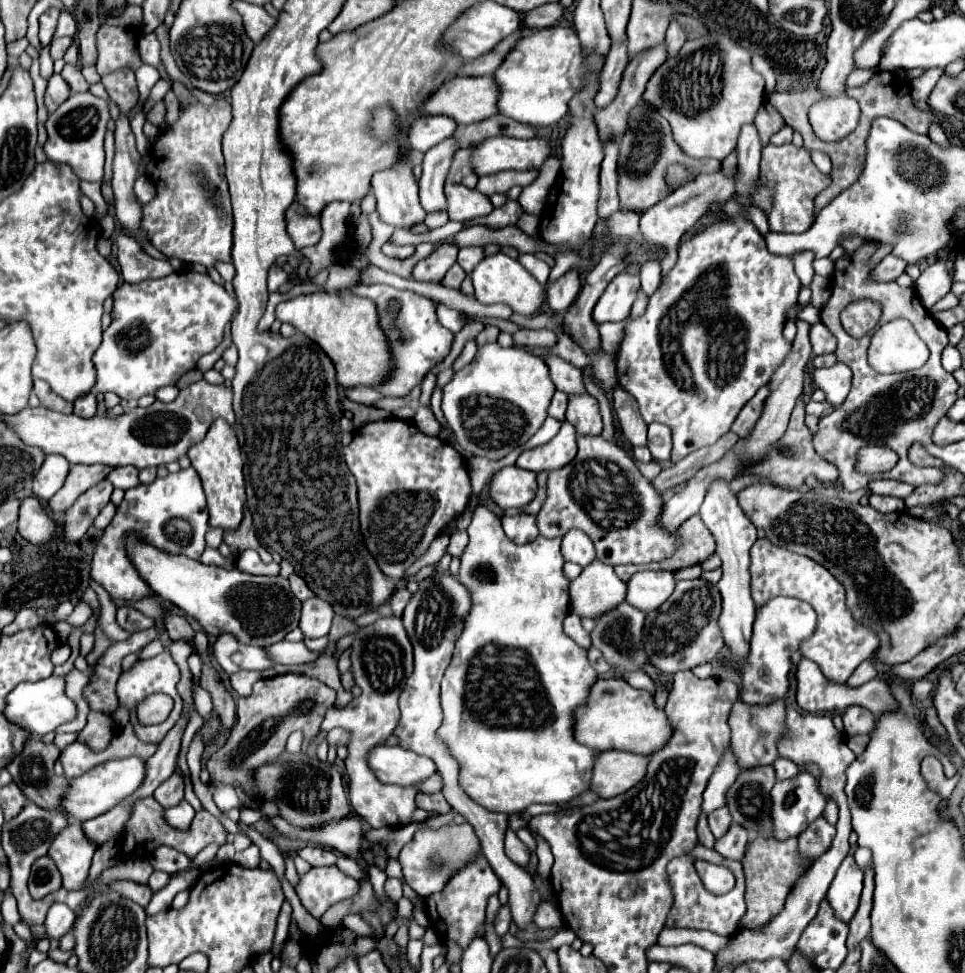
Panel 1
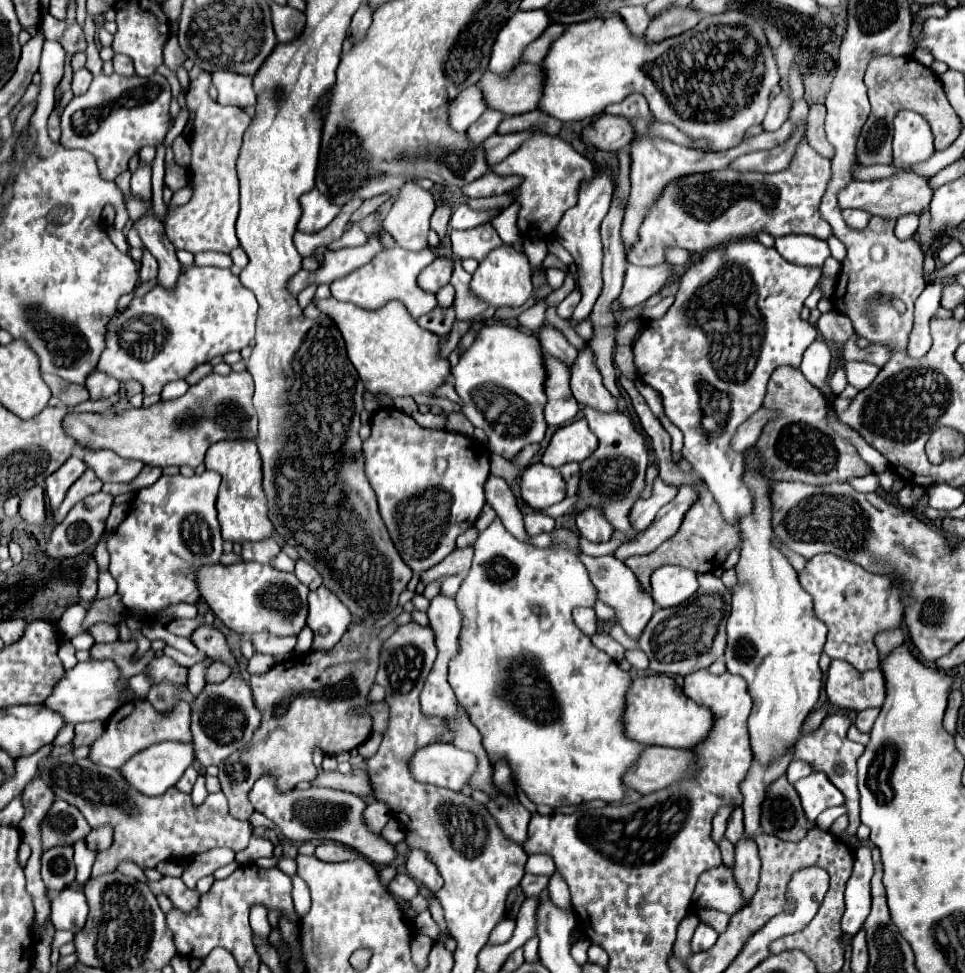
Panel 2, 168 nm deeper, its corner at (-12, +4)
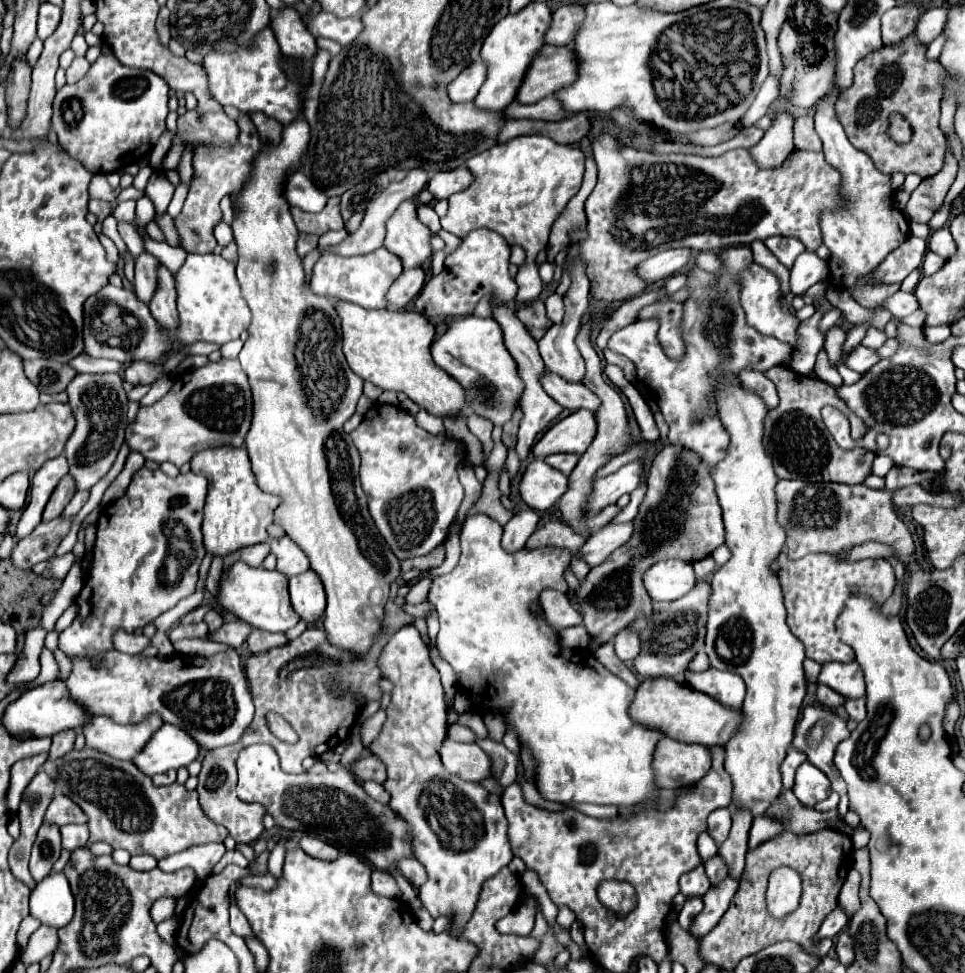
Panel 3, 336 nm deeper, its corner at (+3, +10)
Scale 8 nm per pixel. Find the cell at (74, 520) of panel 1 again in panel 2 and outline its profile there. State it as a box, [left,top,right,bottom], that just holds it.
[46,491,114,559]

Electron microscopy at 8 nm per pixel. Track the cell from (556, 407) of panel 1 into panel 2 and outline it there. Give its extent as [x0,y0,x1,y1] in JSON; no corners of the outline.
[544,353,580,427]

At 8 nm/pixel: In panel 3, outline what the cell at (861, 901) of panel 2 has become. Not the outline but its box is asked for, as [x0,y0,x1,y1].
[814,907,849,942]

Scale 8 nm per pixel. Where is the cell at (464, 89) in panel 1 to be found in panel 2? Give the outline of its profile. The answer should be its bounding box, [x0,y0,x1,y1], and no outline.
[478,63,542,115]

